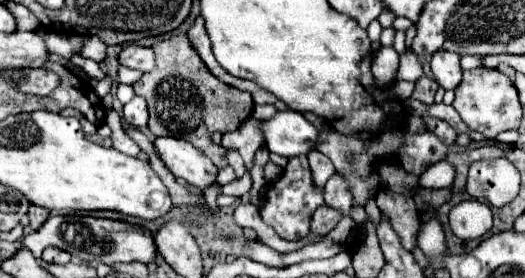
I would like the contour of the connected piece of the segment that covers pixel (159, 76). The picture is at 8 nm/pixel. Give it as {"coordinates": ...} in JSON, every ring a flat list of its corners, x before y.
{"coordinates":[[184,32,154,44,152,50,156,54,154,70,146,72,138,82,132,84,134,92,148,102,150,132,154,136,184,138,200,148,218,168,226,168,226,150,212,142,212,134,236,130,246,118,250,118,254,108,252,96,248,92,238,92,238,98,234,102,230,94,232,88,224,86,224,82,210,74]]}

